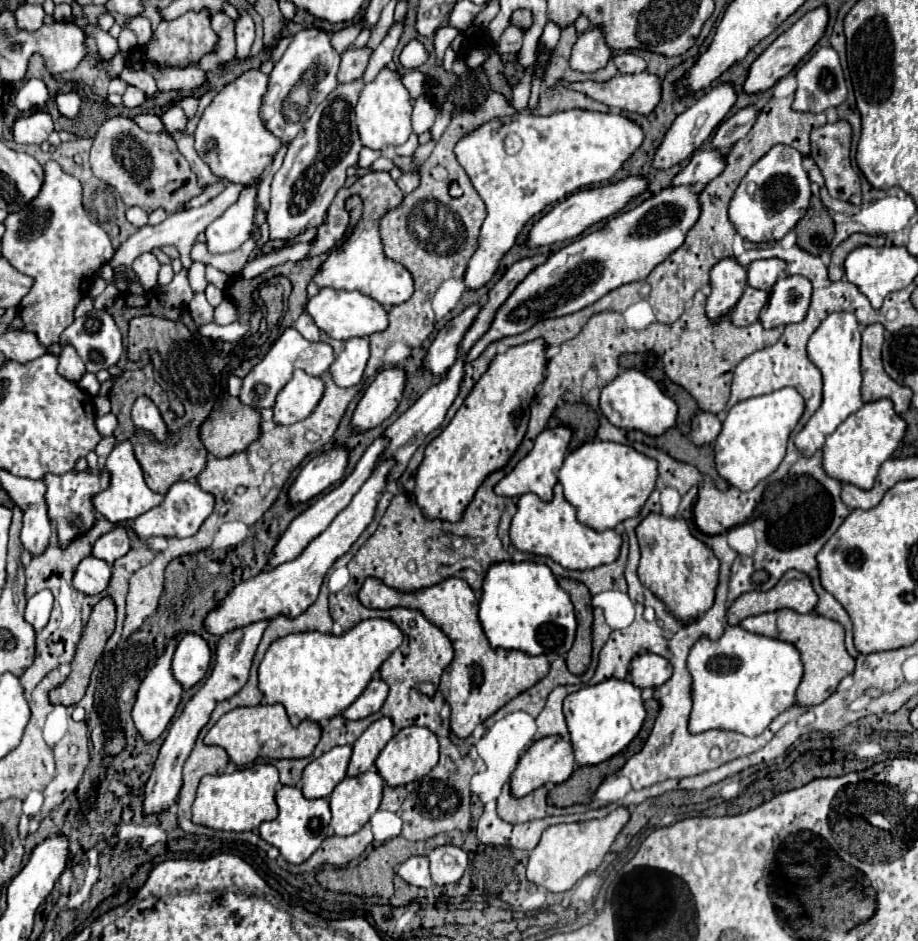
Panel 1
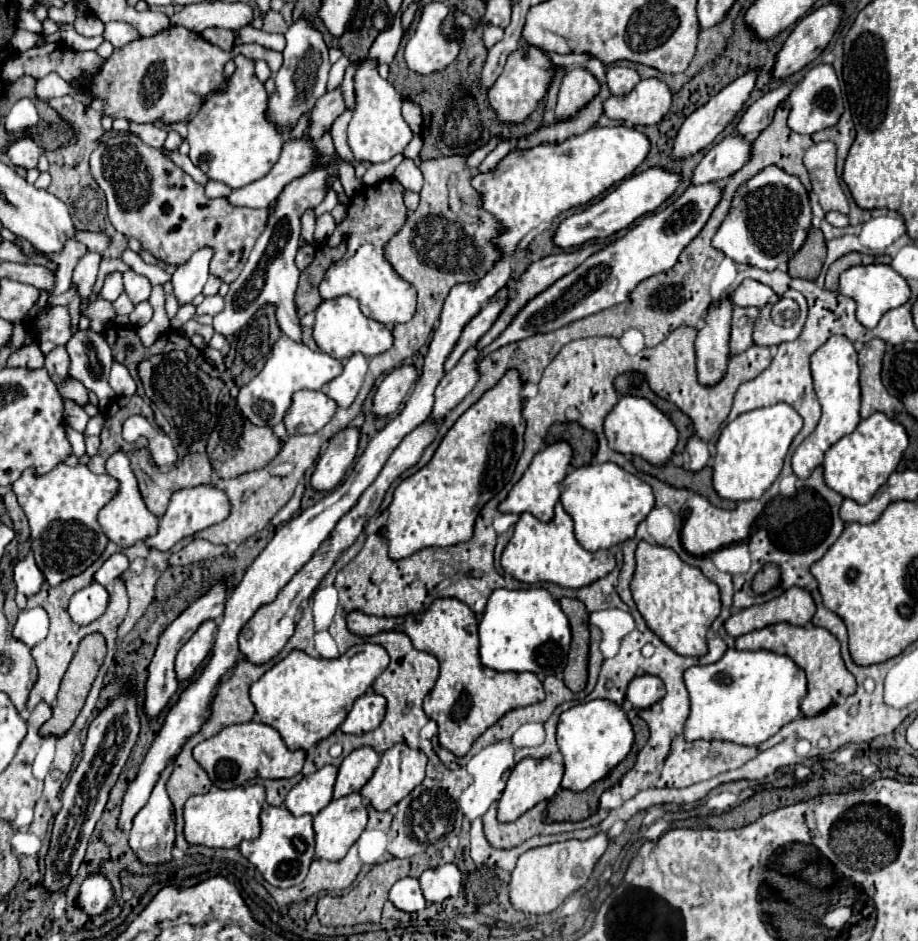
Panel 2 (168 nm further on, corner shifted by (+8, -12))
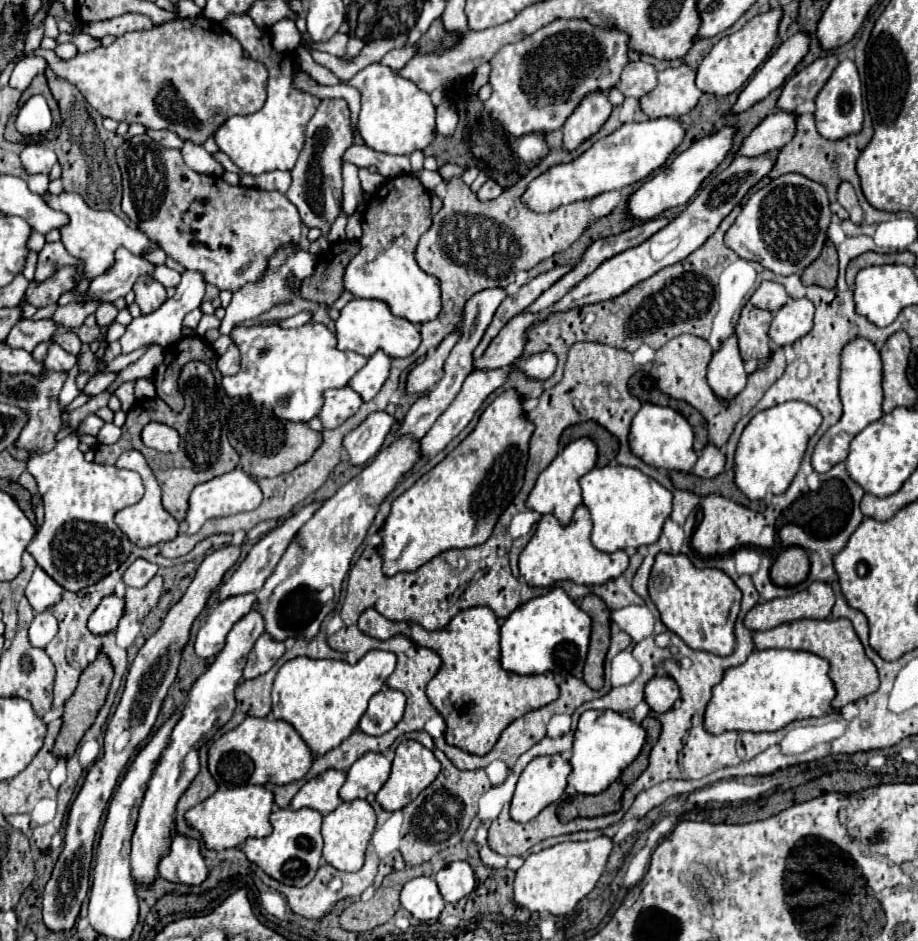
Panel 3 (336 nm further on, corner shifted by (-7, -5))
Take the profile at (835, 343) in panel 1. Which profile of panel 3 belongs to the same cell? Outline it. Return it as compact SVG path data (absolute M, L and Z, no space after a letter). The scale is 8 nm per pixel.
M854 339L842 351L842 375L840 375L840 399L844 405L842 419L830 427L818 441L812 453L812 467L816 473L826 473L836 463L846 461L850 441L870 423L878 421L882 413L882 361L880 353L868 339Z

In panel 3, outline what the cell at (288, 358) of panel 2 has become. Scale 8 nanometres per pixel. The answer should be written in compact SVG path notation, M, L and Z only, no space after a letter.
M278 323L258 327L238 327L232 331L232 341L240 349L240 371L232 377L222 377L220 387L228 397L248 397L264 405L280 419L308 423L318 417L324 405L324 391L340 389L366 365L366 357L336 349L336 335L322 323L308 323L286 329Z

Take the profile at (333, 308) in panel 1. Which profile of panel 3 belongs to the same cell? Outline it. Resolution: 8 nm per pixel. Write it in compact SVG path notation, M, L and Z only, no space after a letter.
M376 299L350 301L340 311L340 319L336 321L336 337L338 337L338 347L342 351L354 351L364 357L374 355L378 349L382 349L392 359L394 357L408 357L420 345L418 327L414 323L410 323L408 319L392 315L388 305L384 301L376 301Z

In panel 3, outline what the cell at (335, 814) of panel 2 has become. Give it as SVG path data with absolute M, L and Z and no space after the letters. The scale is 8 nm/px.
M356 799L356 801L340 803L334 811L324 815L324 821L322 821L324 861L338 871L358 871L364 865L364 855L366 855L368 841L374 833L374 825L376 825L376 815L374 815L374 809L368 805L368 801Z

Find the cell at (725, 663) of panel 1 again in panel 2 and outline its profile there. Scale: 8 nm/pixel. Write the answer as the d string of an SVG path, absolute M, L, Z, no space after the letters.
M727 648L723 658L685 670L685 686L691 696L691 714L685 722L685 740L729 740L743 746L759 746L771 738L781 726L799 718L799 702L807 694L805 672L789 658L769 650L737 650Z

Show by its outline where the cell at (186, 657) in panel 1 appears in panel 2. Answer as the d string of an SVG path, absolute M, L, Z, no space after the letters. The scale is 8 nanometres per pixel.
M207 620L199 626L199 630L183 644L183 648L177 652L175 658L175 674L179 682L191 678L195 670L203 664L207 658L211 646L213 646L213 632L215 632L215 622Z

